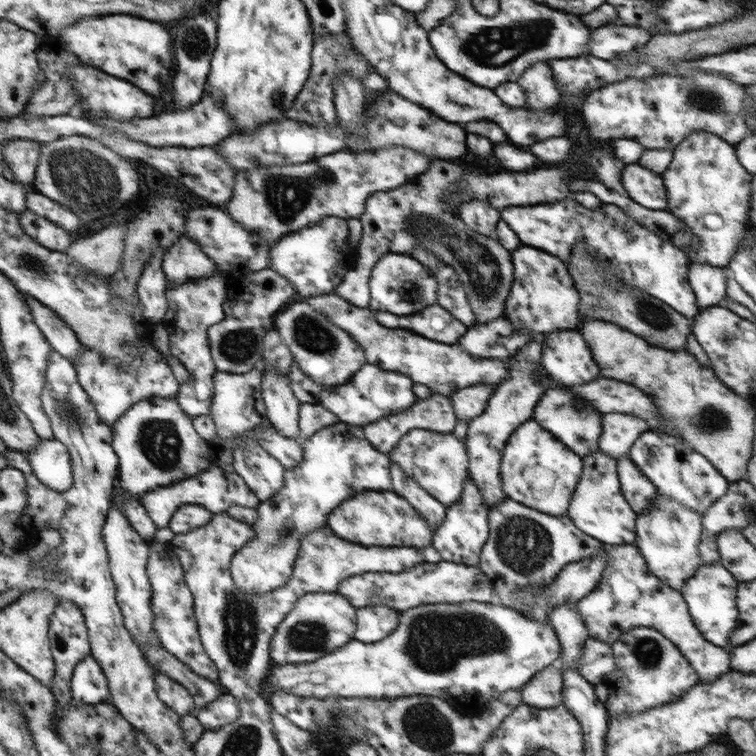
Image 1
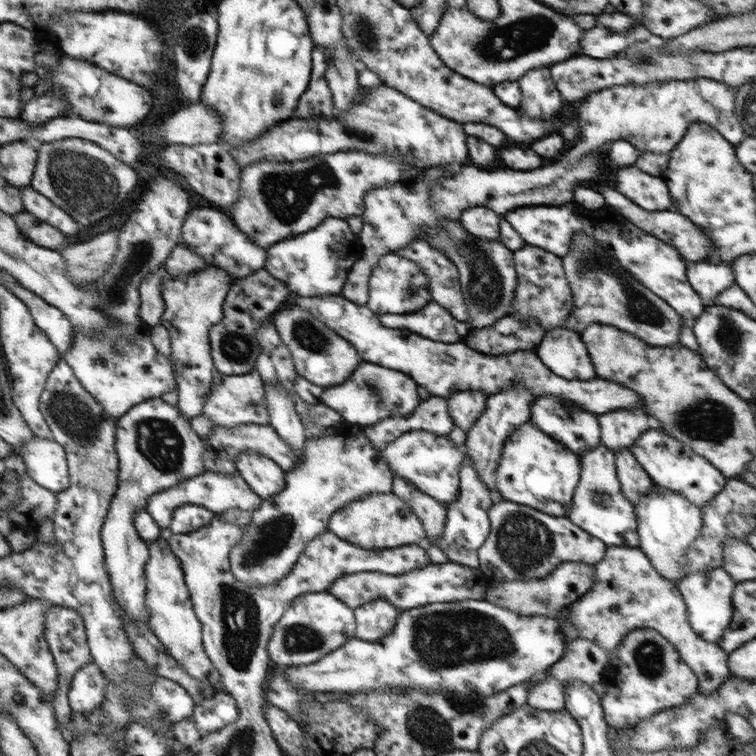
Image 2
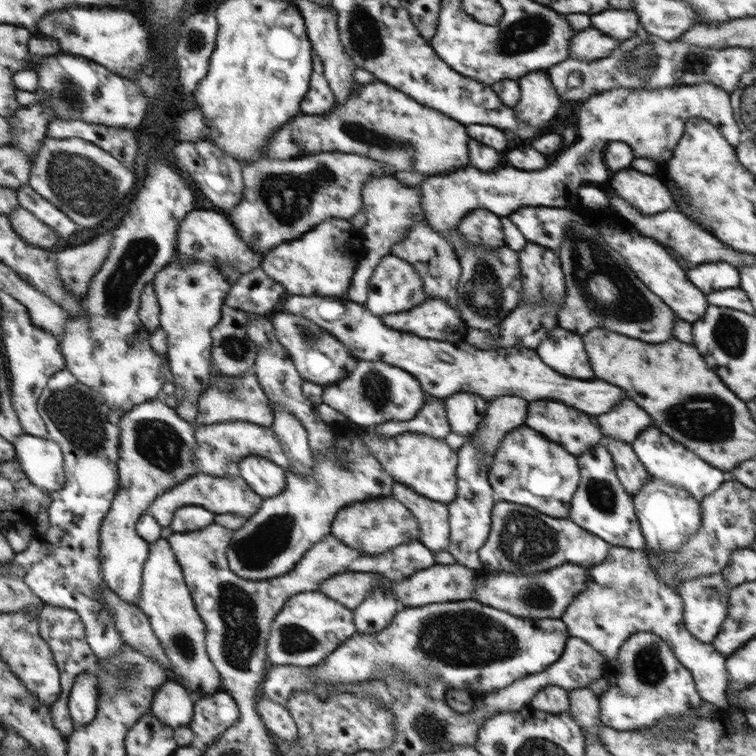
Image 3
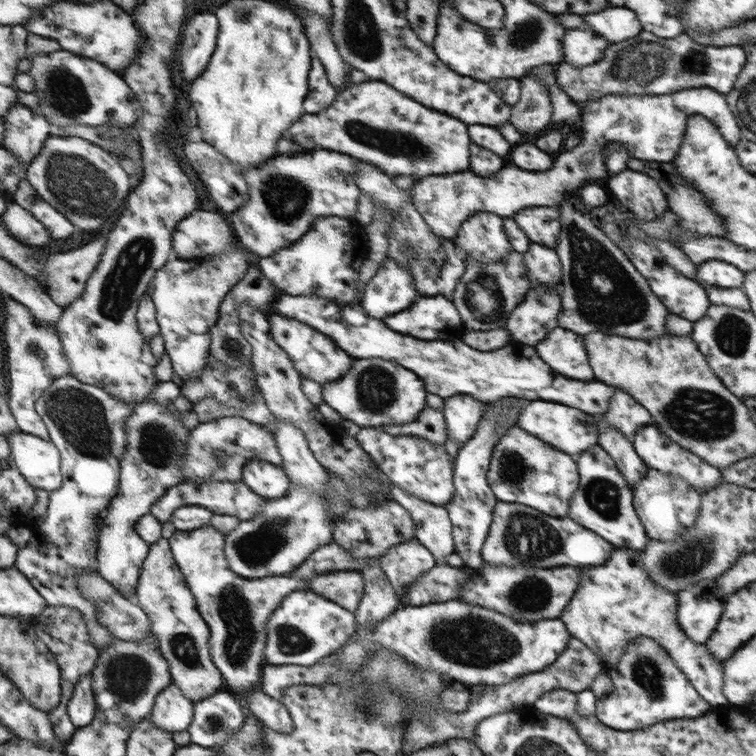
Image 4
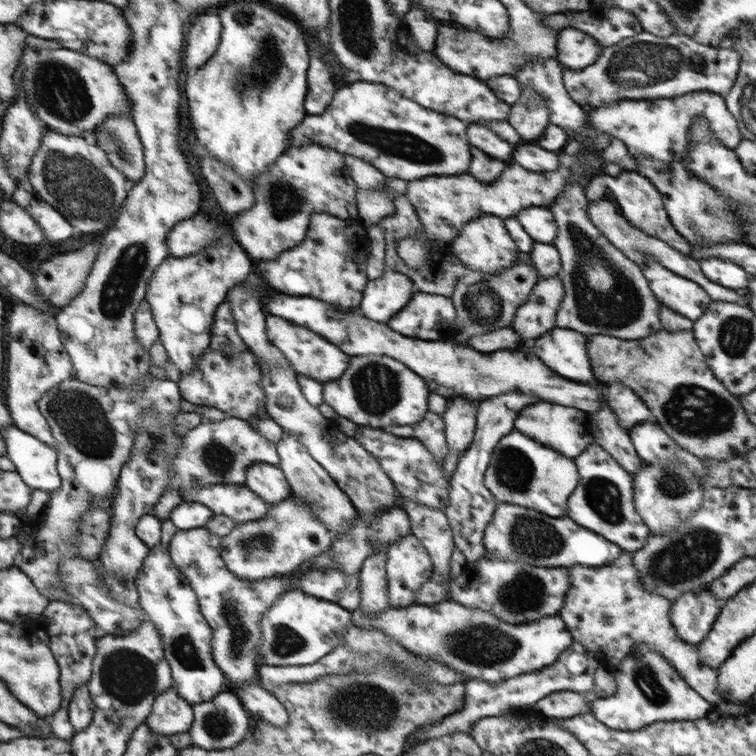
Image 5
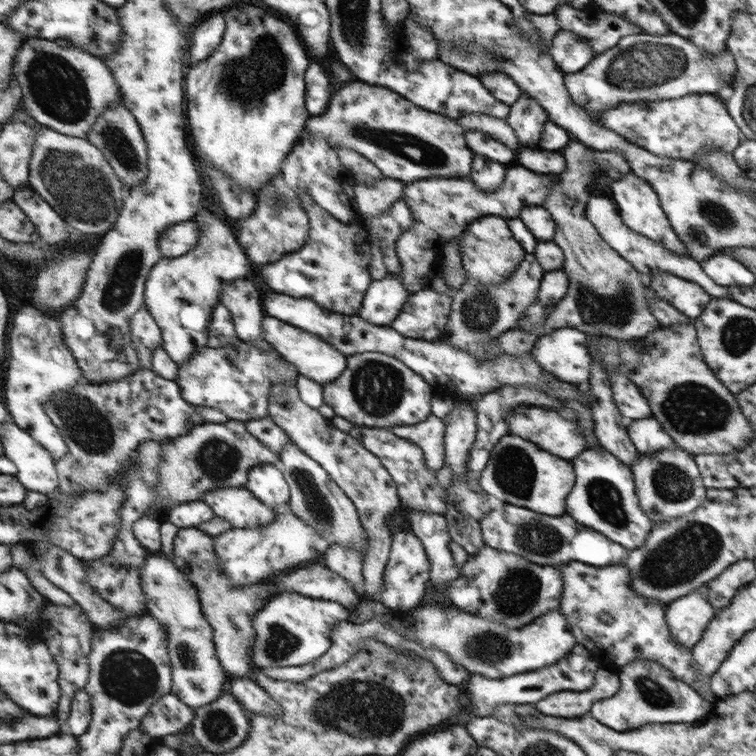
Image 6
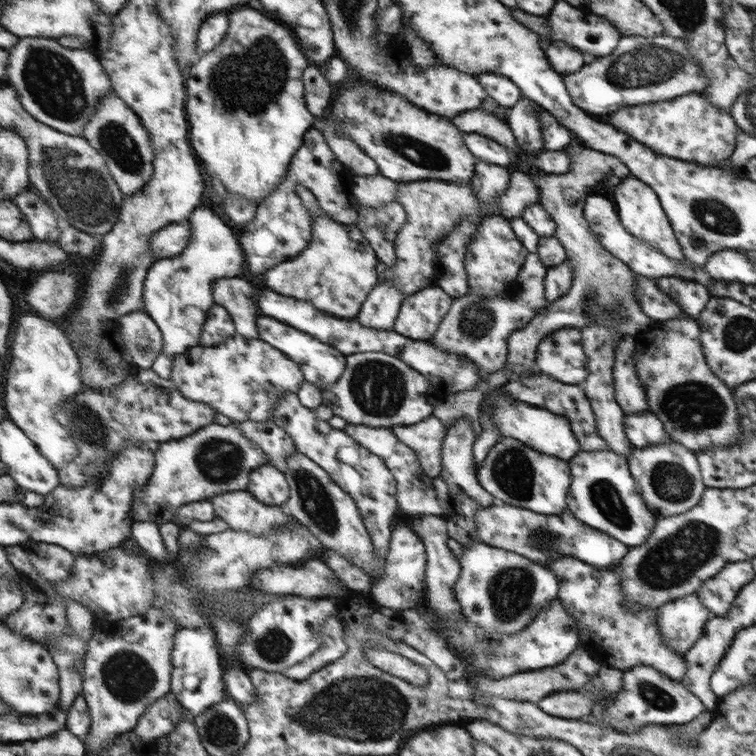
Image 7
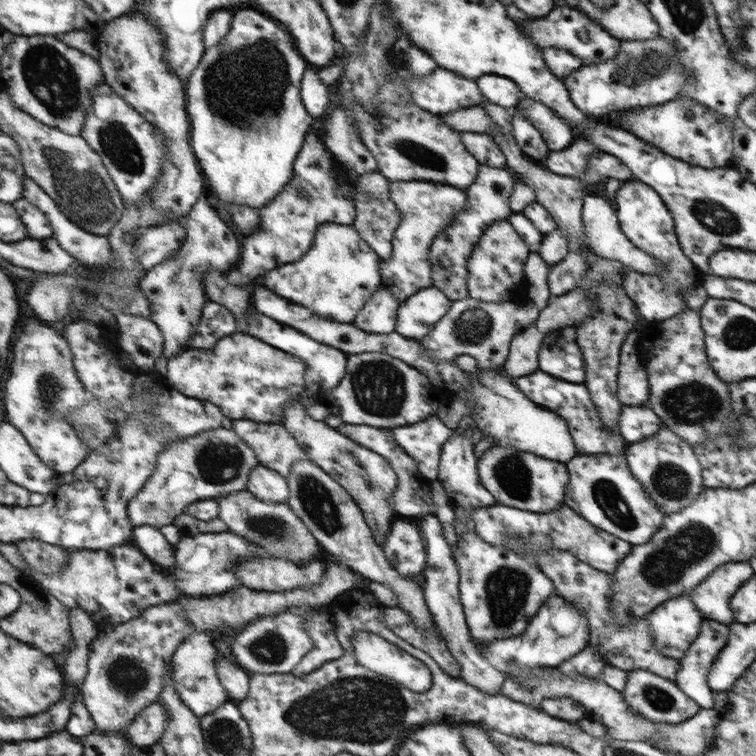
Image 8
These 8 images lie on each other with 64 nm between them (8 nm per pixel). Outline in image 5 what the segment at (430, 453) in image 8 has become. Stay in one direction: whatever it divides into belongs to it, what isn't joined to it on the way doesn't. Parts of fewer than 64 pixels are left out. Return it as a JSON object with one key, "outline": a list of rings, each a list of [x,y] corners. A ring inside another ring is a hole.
{"outline":[[[428,411],[422,421],[415,425],[387,427],[383,430],[386,430],[388,434],[395,434],[401,438],[419,439],[434,455],[434,458],[441,461],[440,458],[443,458],[445,452],[447,452],[447,446],[445,446],[446,440],[443,440],[444,420],[439,420],[439,418],[439,415]]]}

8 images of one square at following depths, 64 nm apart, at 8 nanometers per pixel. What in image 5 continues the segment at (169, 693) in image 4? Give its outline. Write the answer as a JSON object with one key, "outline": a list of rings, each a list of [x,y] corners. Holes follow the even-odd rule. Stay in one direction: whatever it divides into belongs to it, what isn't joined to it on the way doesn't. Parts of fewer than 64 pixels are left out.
{"outline":[[[170,688],[154,702],[147,725],[164,735],[186,732],[193,722],[192,705]]]}

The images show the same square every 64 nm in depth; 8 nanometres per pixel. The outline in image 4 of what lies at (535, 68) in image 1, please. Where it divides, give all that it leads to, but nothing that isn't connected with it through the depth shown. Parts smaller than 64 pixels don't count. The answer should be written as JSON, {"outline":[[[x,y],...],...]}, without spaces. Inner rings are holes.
{"outline":[[[521,77],[520,95],[513,108],[513,126],[519,132],[535,134],[551,120],[552,97],[535,77]]]}

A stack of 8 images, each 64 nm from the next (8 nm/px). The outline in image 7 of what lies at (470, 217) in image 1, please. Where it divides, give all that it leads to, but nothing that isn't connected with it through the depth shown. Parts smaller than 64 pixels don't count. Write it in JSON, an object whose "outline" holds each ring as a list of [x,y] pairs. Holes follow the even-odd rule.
{"outline":[[[500,215],[484,219],[477,228],[477,238],[473,238],[473,250],[469,250],[469,262],[465,262],[464,266],[469,266],[468,289],[487,298],[503,293],[505,288],[514,284],[529,252],[516,237],[507,219],[503,219]]]}

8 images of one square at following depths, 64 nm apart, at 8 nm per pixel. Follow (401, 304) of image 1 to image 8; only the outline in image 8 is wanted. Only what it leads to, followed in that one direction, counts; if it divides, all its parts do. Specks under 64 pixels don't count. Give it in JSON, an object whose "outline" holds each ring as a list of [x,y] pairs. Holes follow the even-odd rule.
{"outline":[[[381,287],[369,297],[367,304],[355,315],[352,323],[365,332],[387,334],[393,330],[393,324],[396,324],[395,314],[399,312],[399,304],[392,291]]]}

